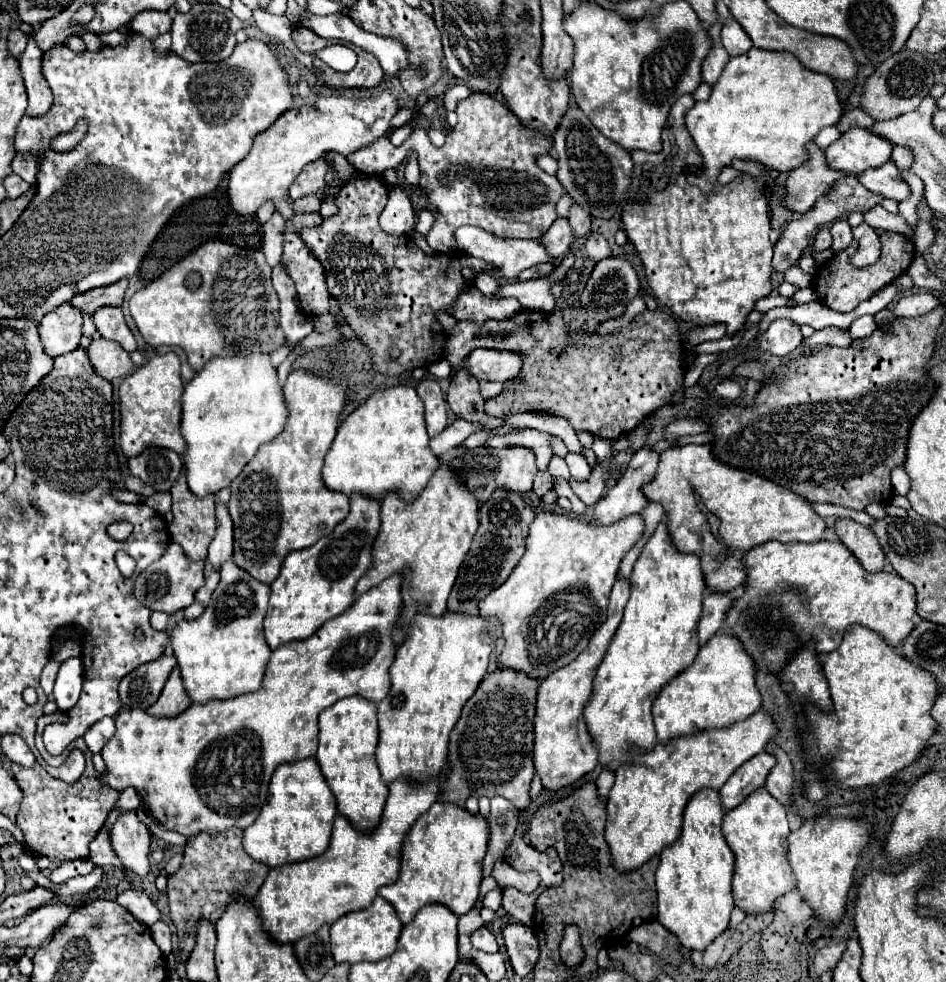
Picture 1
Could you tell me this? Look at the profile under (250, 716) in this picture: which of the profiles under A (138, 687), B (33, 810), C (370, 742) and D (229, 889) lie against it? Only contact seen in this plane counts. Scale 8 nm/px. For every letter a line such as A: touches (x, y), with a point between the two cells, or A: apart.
A: touches (135, 708)
B: touches (106, 784)
C: touches (332, 705)
D: touches (217, 833)

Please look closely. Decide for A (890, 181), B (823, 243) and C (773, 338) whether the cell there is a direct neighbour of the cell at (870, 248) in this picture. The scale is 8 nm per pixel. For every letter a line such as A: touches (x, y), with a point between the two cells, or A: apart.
A: apart
B: apart
C: apart

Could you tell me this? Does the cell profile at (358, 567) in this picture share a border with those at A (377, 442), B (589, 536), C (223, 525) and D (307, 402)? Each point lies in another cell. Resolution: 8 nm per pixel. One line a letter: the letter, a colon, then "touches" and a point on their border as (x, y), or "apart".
A: touches (366, 497)
B: apart
C: apart
D: touches (313, 543)

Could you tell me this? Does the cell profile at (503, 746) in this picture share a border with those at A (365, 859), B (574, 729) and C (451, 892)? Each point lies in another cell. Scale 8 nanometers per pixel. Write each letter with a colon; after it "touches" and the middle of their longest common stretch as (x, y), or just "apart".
A: touches (439, 789)
B: touches (533, 730)
C: touches (451, 804)

